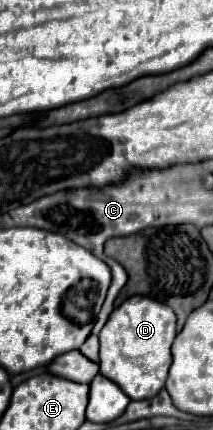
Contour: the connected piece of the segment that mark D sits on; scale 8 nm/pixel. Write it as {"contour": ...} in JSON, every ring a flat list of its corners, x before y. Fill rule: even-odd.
{"contour":[[132,296,122,302,100,330,100,374,112,378,132,400,152,398,164,388,172,364,170,346,176,338,176,314,164,302]]}

